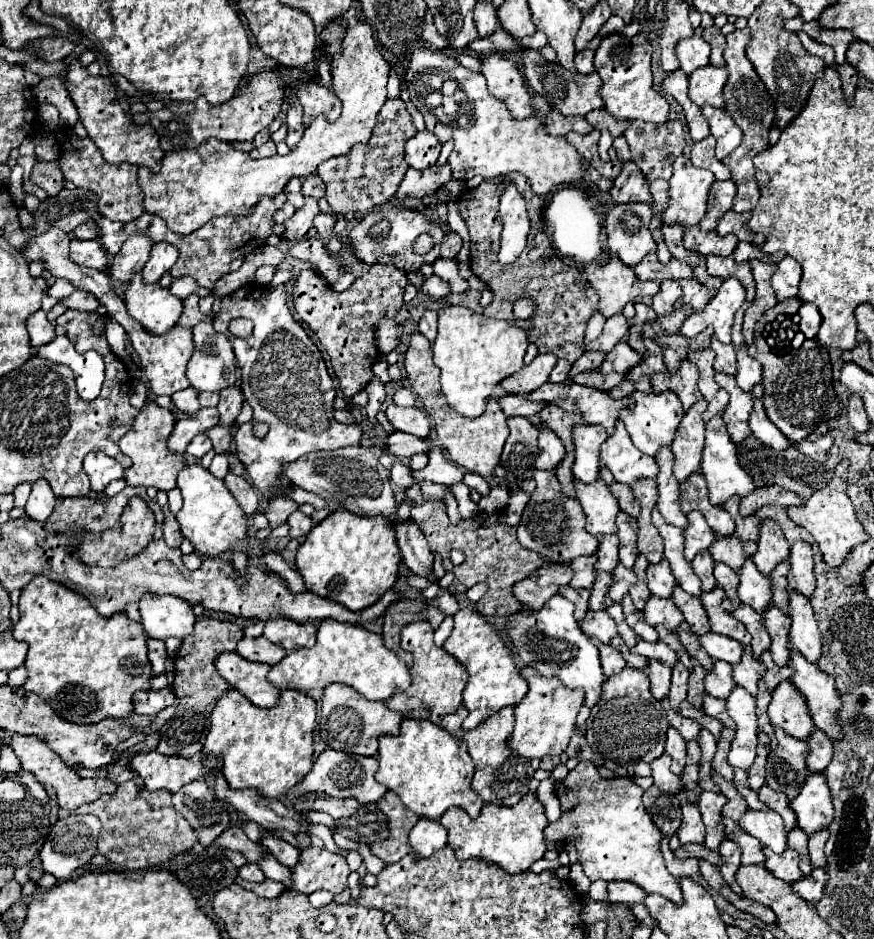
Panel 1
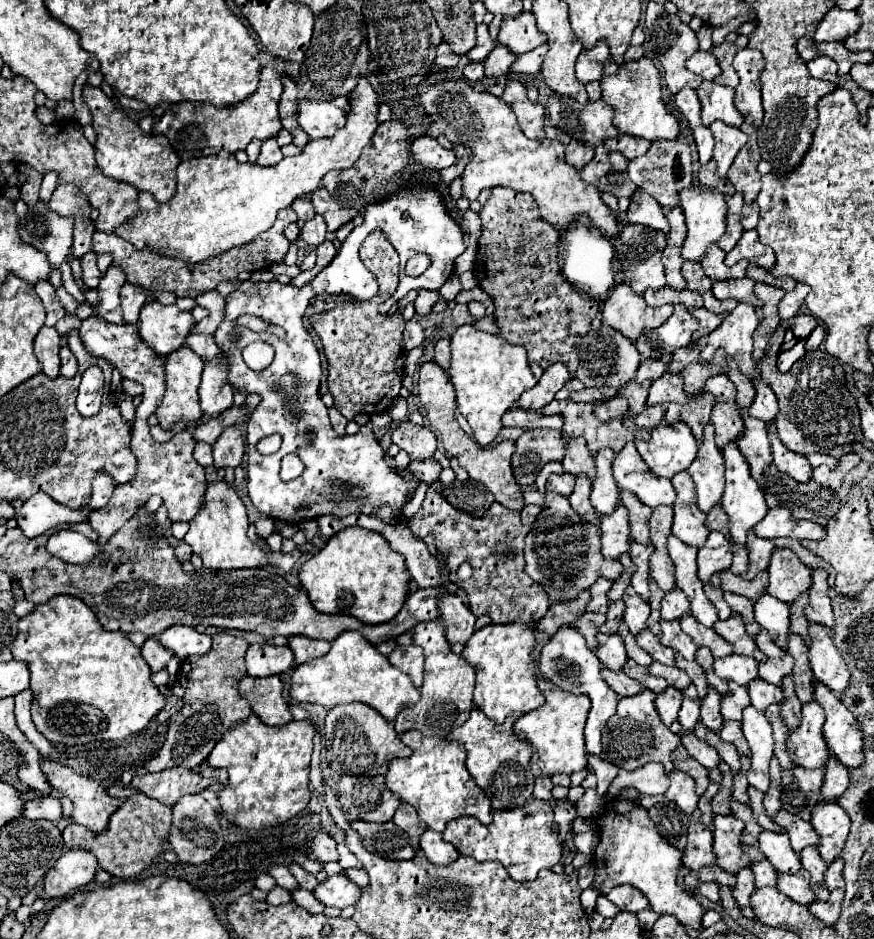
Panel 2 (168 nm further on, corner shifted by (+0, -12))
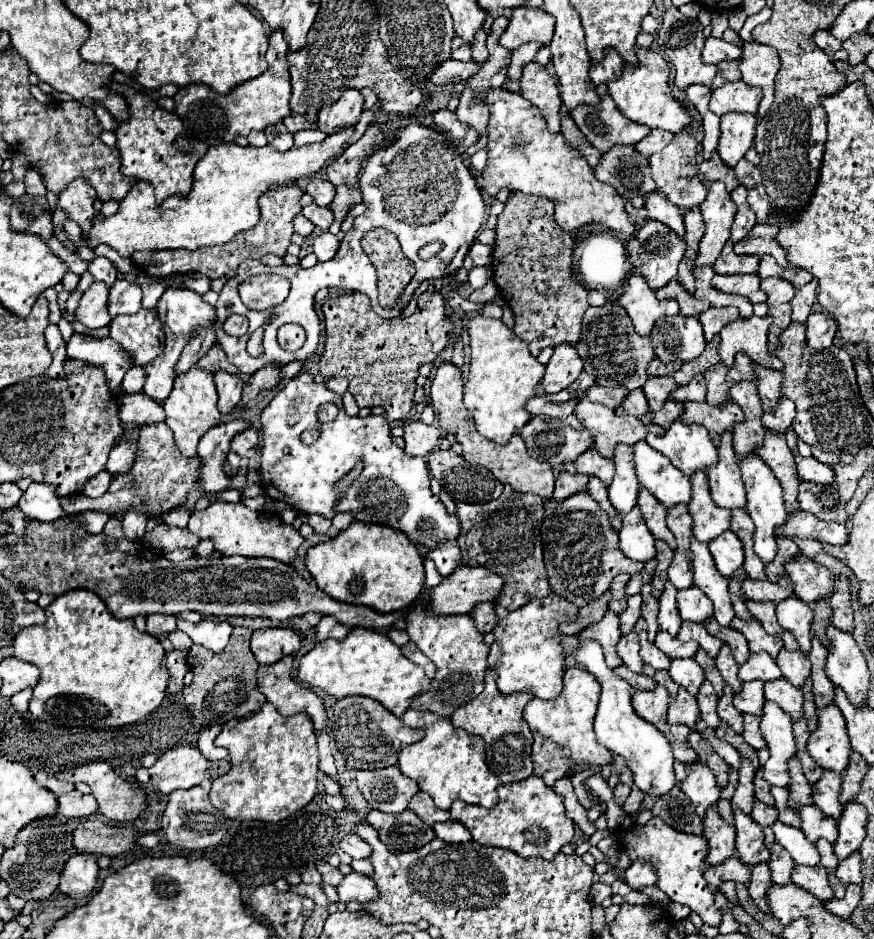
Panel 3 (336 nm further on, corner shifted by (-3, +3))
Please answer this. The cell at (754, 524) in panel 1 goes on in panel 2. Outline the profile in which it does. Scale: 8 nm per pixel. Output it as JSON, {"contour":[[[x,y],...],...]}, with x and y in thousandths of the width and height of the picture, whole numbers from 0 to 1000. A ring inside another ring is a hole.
{"contour":[[[859,568],[855,572],[857,580],[855,580],[855,587],[857,587],[857,604],[855,604],[855,610],[852,610],[852,617],[862,617],[868,608],[878,606],[880,602],[880,593],[887,585],[884,576],[882,574],[868,574],[862,570],[859,574]]]}

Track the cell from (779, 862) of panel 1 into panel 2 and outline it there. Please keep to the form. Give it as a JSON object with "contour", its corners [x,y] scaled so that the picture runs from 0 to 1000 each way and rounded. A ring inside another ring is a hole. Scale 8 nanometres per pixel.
{"contour":[[[914,925],[907,932],[889,930],[889,947],[916,964],[926,964],[932,957],[926,945],[926,930],[921,925]]]}

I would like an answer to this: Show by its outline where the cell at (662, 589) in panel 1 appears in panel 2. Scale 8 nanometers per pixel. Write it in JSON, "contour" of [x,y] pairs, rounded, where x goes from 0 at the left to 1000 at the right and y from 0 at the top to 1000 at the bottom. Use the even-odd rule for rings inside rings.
{"contour":[[[770,625],[768,629],[761,632],[756,640],[756,659],[770,661],[784,655],[786,651],[788,651],[788,640],[786,640],[786,634],[777,625]]]}

